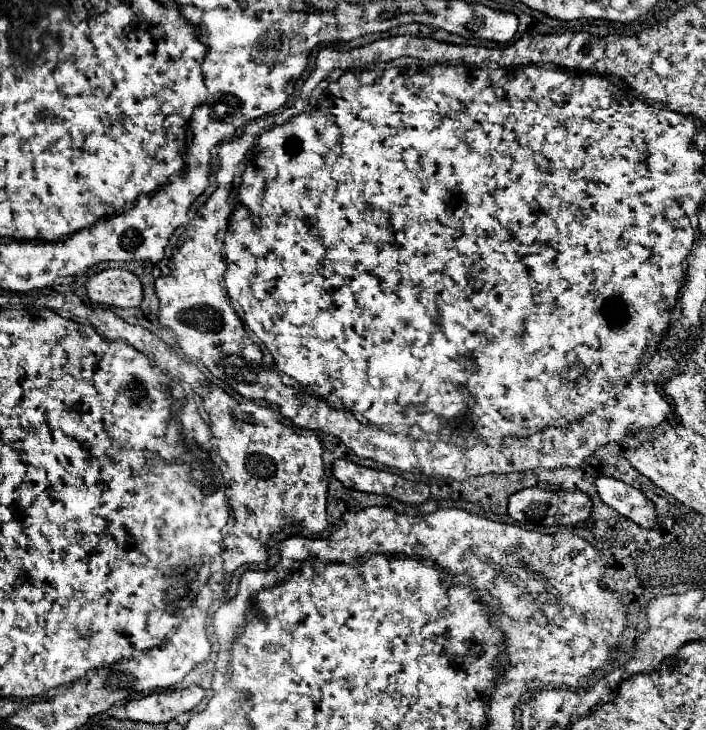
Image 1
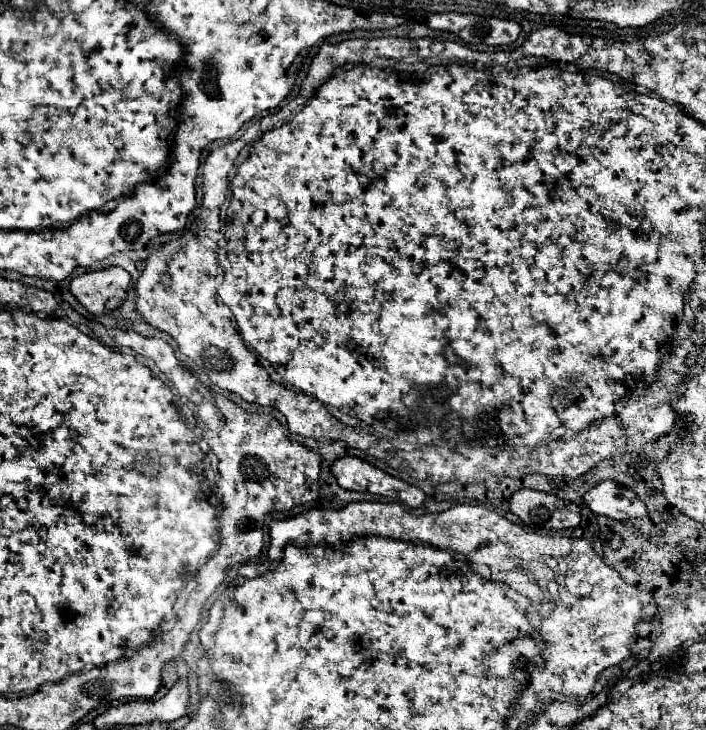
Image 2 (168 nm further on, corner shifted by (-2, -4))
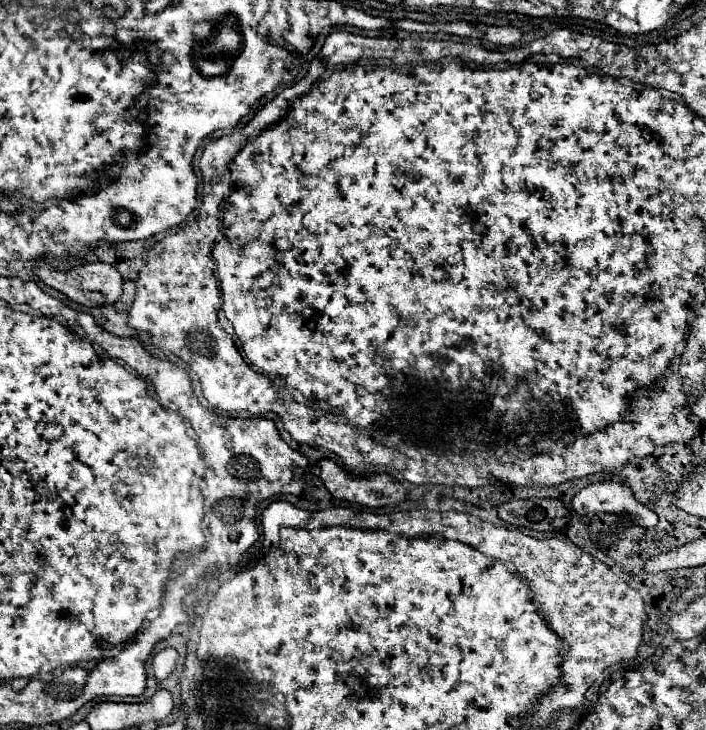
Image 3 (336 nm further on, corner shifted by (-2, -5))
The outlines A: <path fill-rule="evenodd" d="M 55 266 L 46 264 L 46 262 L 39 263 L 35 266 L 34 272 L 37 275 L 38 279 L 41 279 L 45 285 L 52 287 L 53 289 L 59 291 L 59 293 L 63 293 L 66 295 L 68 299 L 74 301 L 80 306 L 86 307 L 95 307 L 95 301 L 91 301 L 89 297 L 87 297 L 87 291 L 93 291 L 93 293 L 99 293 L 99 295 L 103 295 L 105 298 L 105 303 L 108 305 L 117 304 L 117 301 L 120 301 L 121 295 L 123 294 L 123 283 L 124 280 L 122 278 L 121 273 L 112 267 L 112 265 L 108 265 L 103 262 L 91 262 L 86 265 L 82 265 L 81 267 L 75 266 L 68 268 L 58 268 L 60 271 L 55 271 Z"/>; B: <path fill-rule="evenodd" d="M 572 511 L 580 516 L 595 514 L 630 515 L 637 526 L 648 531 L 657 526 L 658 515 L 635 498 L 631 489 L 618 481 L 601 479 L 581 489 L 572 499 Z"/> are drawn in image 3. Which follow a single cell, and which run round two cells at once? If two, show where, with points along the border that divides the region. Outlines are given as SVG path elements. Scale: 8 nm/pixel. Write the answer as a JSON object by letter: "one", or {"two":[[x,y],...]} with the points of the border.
{"A":"one","B":"one"}

